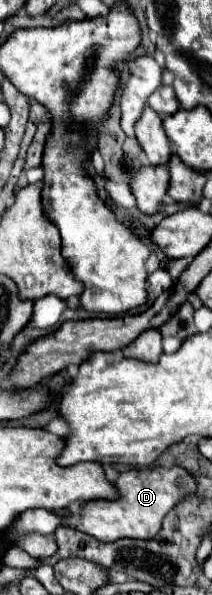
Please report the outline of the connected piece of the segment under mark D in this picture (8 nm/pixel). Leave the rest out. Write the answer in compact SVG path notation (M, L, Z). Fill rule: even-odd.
M132 468L122 472L114 482L118 492L116 500L92 500L82 506L78 514L58 516L50 510L26 510L16 520L16 530L20 532L38 532L38 534L54 534L58 526L76 528L84 534L90 534L102 542L116 542L120 538L152 538L162 524L162 518L174 508L186 494L196 492L194 476L184 468Z

